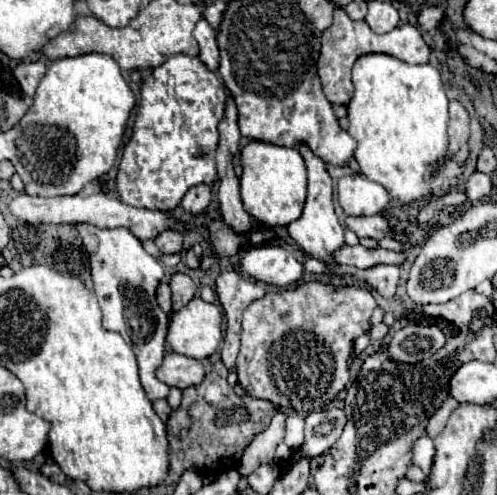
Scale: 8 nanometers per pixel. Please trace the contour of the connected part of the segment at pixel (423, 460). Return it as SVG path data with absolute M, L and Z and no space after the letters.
M421 436L421 438L413 440L413 444L411 444L413 464L419 466L423 472L429 472L429 468L431 468L431 460L433 460L433 454L435 454L435 448L433 448L429 436Z

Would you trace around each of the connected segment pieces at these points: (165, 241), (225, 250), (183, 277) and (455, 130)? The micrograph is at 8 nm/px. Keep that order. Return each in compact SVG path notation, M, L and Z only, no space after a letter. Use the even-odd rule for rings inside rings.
M167 230L157 236L155 244L163 254L175 254L175 252L181 252L181 248L183 248L183 236L181 236L181 232Z
M217 220L211 222L209 232L211 232L211 242L219 256L231 256L243 250L239 248L239 236L235 236L235 232L231 232L231 228L227 228L225 222L217 222Z
M181 272L173 274L169 284L171 284L171 290L173 290L173 312L183 308L197 292L195 282L187 274L181 274Z
M453 100L449 104L449 144L451 144L451 152L455 152L455 156L467 148L467 140L469 140L469 112L465 110L465 106L459 100Z

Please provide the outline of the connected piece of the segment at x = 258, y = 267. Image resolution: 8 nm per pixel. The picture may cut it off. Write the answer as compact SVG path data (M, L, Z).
M259 246L243 254L241 270L255 280L273 286L289 286L303 280L303 264L283 246Z

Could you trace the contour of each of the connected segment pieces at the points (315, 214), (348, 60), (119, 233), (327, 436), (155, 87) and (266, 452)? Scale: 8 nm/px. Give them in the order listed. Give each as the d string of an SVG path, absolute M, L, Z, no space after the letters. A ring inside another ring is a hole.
M305 144L299 146L299 150L303 152L303 158L305 158L305 164L307 164L307 174L309 174L307 202L305 202L305 208L303 208L301 218L297 218L295 222L287 224L287 232L289 232L289 236L299 244L299 248L301 248L307 256L311 256L311 258L315 258L315 260L319 260L319 262L323 262L323 264L327 264L327 266L333 266L333 264L337 264L337 262L333 260L333 254L345 244L345 240L343 240L343 232L345 232L345 230L343 230L343 226L339 224L337 214L335 214L335 210L333 210L331 178L329 178L327 170L325 170L325 162L323 162L321 158L313 156Z
M337 8L333 14L333 24L321 36L321 56L317 62L317 74L323 84L323 94L329 102L349 104L349 100L353 98L351 70L353 64L365 54L389 54L407 64L425 64L429 60L431 50L421 38L421 32L411 24L397 26L387 34L375 34L371 32L365 20L351 20L343 8Z
M77 224L77 232L91 256L91 280L99 306L103 310L103 328L119 332L123 340L133 348L147 398L167 398L169 386L155 378L155 368L161 364L165 354L167 336L167 314L155 300L157 286L165 276L163 266L159 264L159 260L145 252L141 240L135 238L127 228L101 230L93 224Z
M333 408L333 410L321 410L321 412L311 412L305 418L305 442L301 448L291 450L291 458L287 468L283 468L283 474L301 458L317 458L325 454L341 436L343 424L347 418L343 416L343 410Z
M173 54L161 66L157 66L141 84L141 100L135 114L133 134L123 148L115 178L119 200L137 208L169 212L179 206L189 188L197 184L213 184L217 180L215 154L219 146L219 122L225 118L225 110L225 84L201 62L199 56Z
M279 412L271 420L269 428L265 432L261 432L259 436L255 436L255 440L247 446L247 452L243 452L243 458L241 458L241 464L239 464L241 476L251 474L263 462L273 462L275 448L283 440L283 430L285 430L285 414Z

